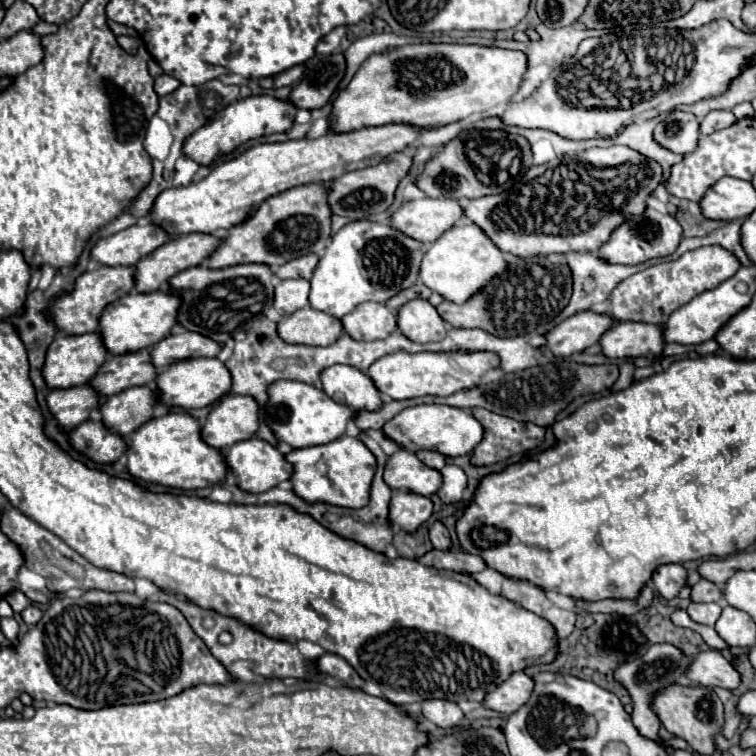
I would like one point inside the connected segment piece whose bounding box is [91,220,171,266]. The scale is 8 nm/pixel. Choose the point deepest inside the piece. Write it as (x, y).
(126, 247)

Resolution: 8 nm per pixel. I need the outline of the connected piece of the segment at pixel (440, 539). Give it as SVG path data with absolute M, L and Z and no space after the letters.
M435 520L435 522L431 524L431 528L429 528L429 538L431 538L431 544L433 544L435 548L439 548L439 550L447 550L447 548L449 548L451 538L449 538L449 532L447 532L447 528L443 526L441 520Z

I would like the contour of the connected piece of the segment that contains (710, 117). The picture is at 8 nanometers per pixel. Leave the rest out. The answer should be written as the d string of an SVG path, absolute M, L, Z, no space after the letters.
M715 110L715 112L709 112L703 120L701 120L701 134L713 134L717 130L723 130L731 124L735 124L737 118L733 116L733 112L729 110Z

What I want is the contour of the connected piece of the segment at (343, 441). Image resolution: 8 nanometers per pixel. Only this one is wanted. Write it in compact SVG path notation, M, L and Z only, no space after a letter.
M341 436L329 444L291 450L285 458L295 466L291 482L295 494L303 500L327 502L343 508L363 508L369 504L369 488L377 472L377 458L359 438Z

